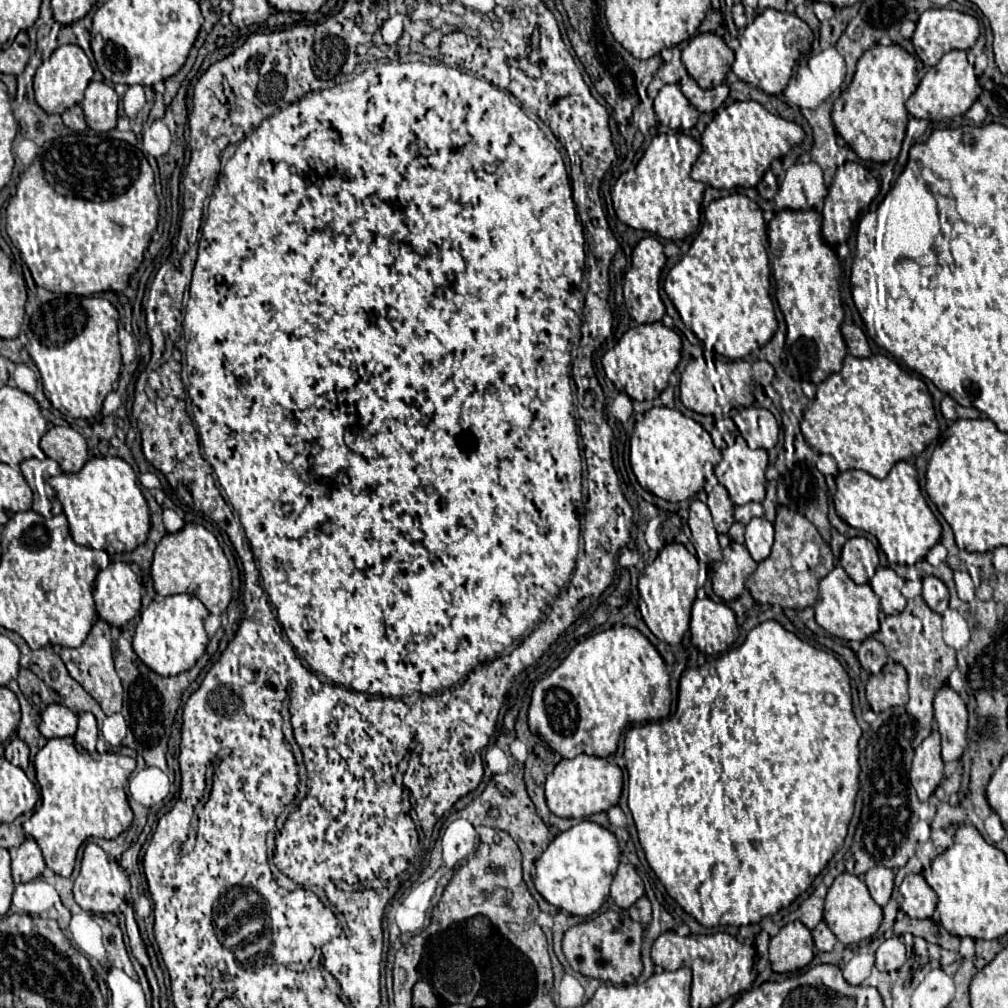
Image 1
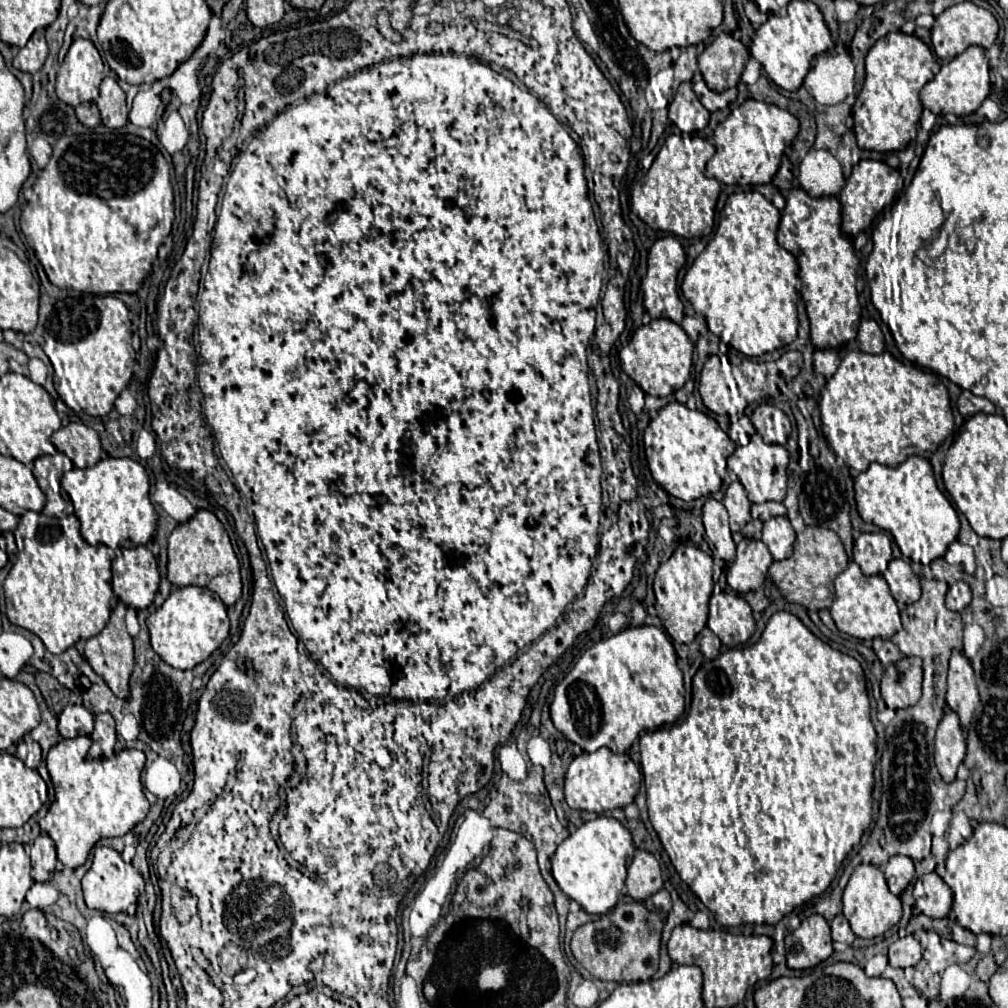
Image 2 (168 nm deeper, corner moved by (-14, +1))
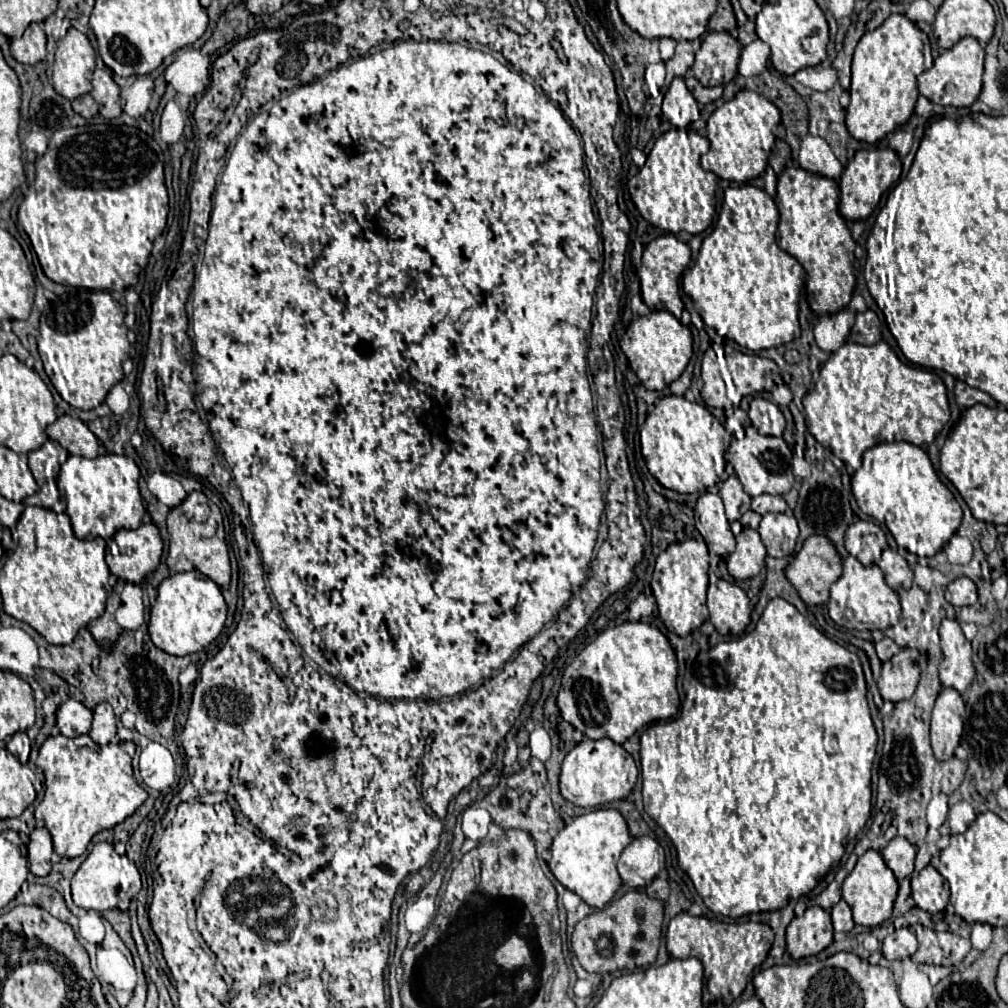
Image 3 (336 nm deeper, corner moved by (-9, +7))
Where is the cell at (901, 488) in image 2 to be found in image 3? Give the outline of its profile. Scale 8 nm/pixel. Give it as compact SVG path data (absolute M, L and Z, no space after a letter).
M881 442L869 448L851 486L859 508L885 524L899 548L917 556L935 556L957 532L963 518L959 502L939 480L927 452L909 442Z

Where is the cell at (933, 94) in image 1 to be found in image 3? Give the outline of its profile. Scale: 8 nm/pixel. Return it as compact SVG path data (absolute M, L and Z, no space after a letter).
M975 38L959 40L951 50L945 50L933 64L931 70L925 70L917 76L919 92L935 104L941 106L971 106L981 92L981 76L983 76L983 58L985 50L979 46Z

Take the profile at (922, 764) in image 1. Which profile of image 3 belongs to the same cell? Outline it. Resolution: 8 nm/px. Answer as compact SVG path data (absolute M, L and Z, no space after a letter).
M943 688L937 696L931 718L931 746L939 760L953 756L953 750L959 744L963 732L963 714L963 696L953 688Z

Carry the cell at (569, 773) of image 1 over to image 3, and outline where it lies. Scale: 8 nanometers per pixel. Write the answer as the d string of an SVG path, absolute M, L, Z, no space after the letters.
M583 738L573 750L565 756L561 766L559 788L567 802L581 806L581 808L597 808L605 802L627 798L637 782L639 770L629 752L623 750L621 744L615 744L609 738L591 740Z

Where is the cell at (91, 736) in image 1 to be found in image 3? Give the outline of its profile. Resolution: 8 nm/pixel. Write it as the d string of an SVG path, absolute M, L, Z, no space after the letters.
M103 702L93 710L93 726L89 730L89 736L95 744L105 746L109 744L117 734L117 716L113 714L111 704Z

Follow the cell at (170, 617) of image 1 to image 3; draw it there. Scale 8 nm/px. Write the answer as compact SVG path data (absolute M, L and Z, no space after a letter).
M197 570L177 572L165 578L157 590L157 602L149 616L149 636L157 648L173 656L187 656L203 650L223 630L227 618L227 604L221 588Z

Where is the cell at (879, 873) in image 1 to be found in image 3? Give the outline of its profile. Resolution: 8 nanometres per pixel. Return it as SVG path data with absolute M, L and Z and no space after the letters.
M893 838L893 842L889 842L881 854L887 866L895 872L897 880L911 876L915 862L915 846L907 838Z

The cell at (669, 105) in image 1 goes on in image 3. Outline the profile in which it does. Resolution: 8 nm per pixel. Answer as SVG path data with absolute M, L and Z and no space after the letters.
M673 78L665 98L663 98L663 116L673 126L687 126L699 118L699 104L687 90L683 78Z

